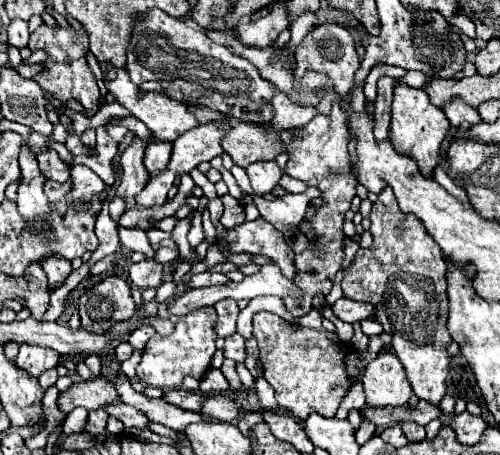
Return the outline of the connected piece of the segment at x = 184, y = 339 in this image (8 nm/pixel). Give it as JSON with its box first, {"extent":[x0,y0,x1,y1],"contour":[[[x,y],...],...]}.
{"extent":[136,306,216,392],"contour":[[[204,306],[204,308],[196,310],[196,312],[190,312],[190,314],[182,316],[176,322],[174,332],[170,336],[154,334],[148,340],[146,348],[142,350],[142,360],[136,366],[136,378],[142,380],[148,386],[162,388],[164,392],[180,388],[182,380],[186,376],[194,376],[194,378],[202,380],[202,376],[210,368],[212,356],[216,352],[214,320],[216,320],[216,310],[212,306]]]}

